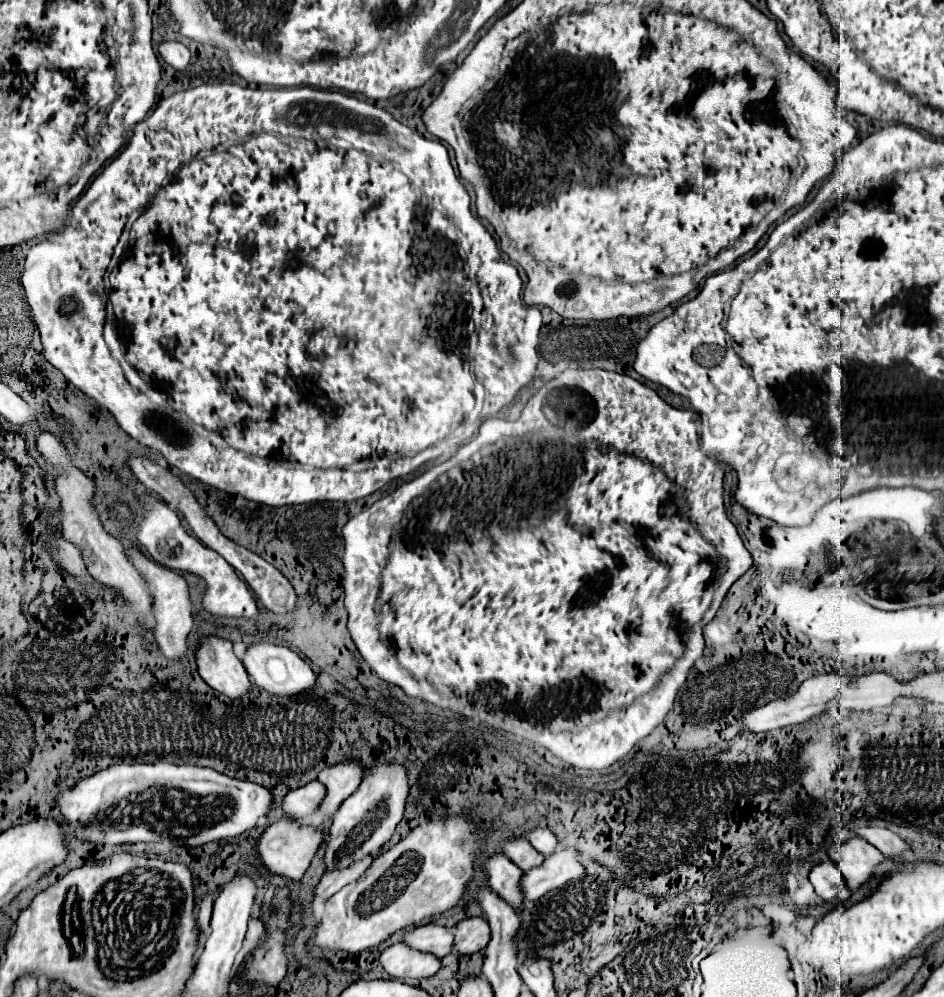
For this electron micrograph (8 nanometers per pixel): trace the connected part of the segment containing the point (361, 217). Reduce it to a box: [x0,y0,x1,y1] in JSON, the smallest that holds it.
[23,84,541,508]

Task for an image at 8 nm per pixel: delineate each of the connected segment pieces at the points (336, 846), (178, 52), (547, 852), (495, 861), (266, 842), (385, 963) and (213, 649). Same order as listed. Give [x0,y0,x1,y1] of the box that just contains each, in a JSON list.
[[325,762,409,870],[159,40,191,70],[529,828,559,856],[485,854,523,912],[257,818,323,880],[381,942,441,978],[195,636,249,698]]

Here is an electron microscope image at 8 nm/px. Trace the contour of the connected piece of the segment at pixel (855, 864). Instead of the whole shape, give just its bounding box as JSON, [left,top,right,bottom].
[827,836,883,890]

